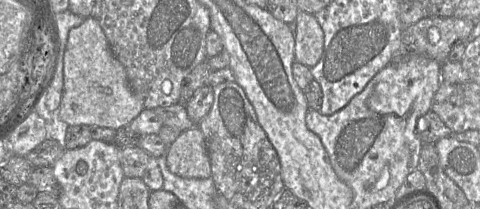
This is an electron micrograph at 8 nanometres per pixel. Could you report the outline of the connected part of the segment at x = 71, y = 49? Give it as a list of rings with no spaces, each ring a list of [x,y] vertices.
[[[93,16],[70,30],[64,54],[64,86],[57,119],[68,126],[87,125],[118,130],[128,126],[144,109],[128,82],[126,70],[114,55]]]

